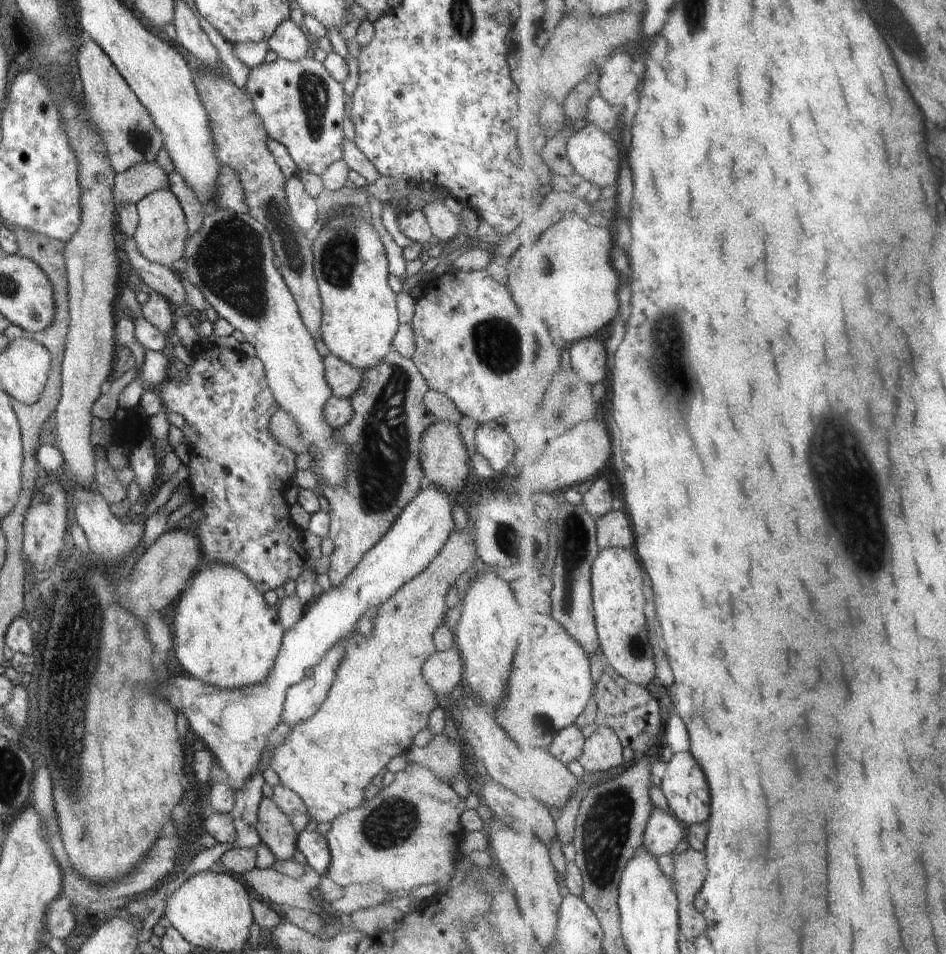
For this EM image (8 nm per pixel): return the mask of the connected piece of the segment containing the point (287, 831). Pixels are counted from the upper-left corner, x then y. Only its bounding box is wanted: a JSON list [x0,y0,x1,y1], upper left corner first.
[256,797,298,859]

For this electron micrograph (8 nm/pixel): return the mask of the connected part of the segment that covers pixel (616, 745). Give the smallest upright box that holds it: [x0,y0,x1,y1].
[580,727,624,772]

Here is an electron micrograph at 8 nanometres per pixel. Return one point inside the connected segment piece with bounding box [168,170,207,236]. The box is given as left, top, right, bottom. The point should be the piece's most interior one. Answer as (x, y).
(194, 210)

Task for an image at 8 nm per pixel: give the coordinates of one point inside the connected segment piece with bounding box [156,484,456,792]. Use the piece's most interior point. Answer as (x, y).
(235, 724)

